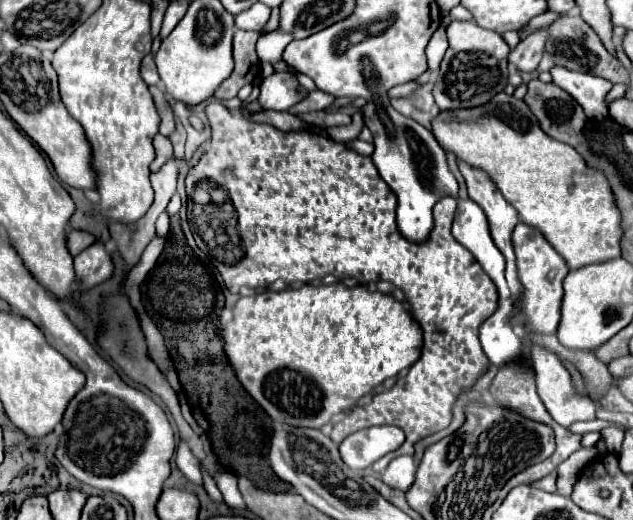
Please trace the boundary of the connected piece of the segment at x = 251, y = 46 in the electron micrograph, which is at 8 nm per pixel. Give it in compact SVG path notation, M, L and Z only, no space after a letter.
M235 31L233 37L233 59L235 59L235 69L229 75L229 79L219 85L213 93L217 99L233 99L237 97L239 89L247 83L253 83L253 79L259 75L261 61L255 51L259 35L257 33L245 33L245 31Z

